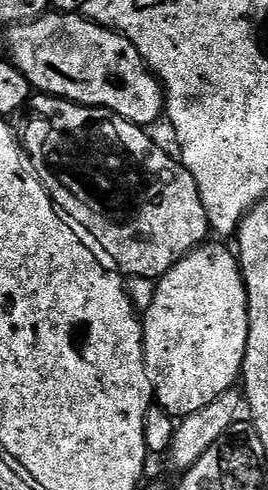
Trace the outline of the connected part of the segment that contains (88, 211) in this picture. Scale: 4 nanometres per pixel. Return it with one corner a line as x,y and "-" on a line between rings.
34,95
31,100
32,108
33,113
29,116
30,124
25,128
25,136
23,132
25,154
29,157
33,171
41,177
45,187
49,189
58,212
71,222
72,227
79,229
79,235
83,237
83,246
87,246
87,250
91,250
91,254
95,254
99,262
103,262
106,266
112,265
118,273
126,277
138,276
156,282
162,276
166,276
185,255
210,239
211,229
207,210
203,210
203,198
199,198
199,186
195,186
195,178
191,178
191,174
176,155
168,156
159,145
153,144
152,138
145,133
148,131
142,125
133,124
106,108
89,108
86,104
60,100
58,96

